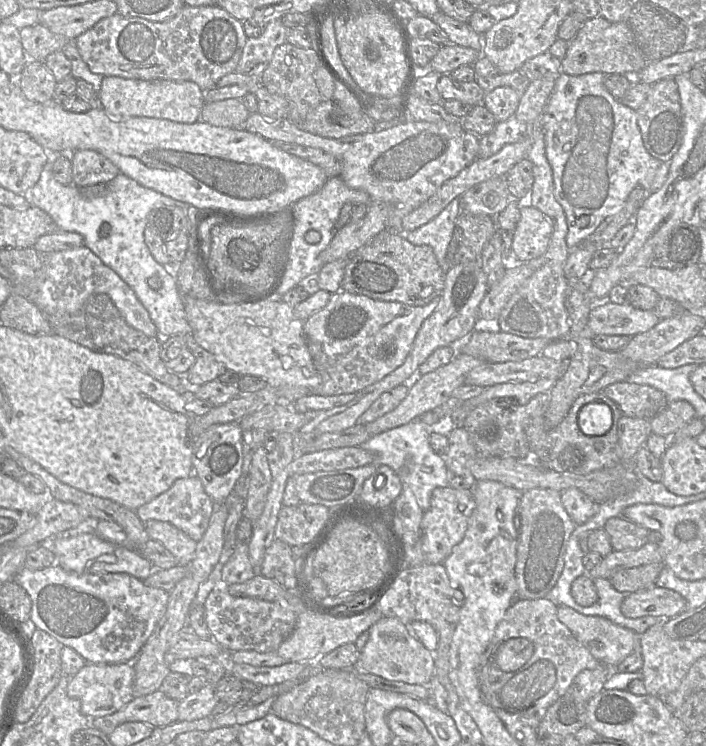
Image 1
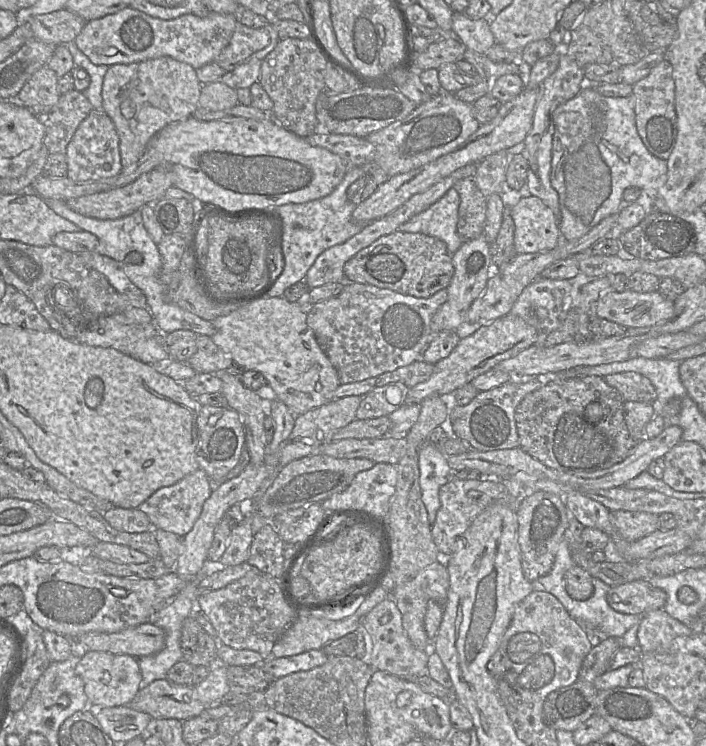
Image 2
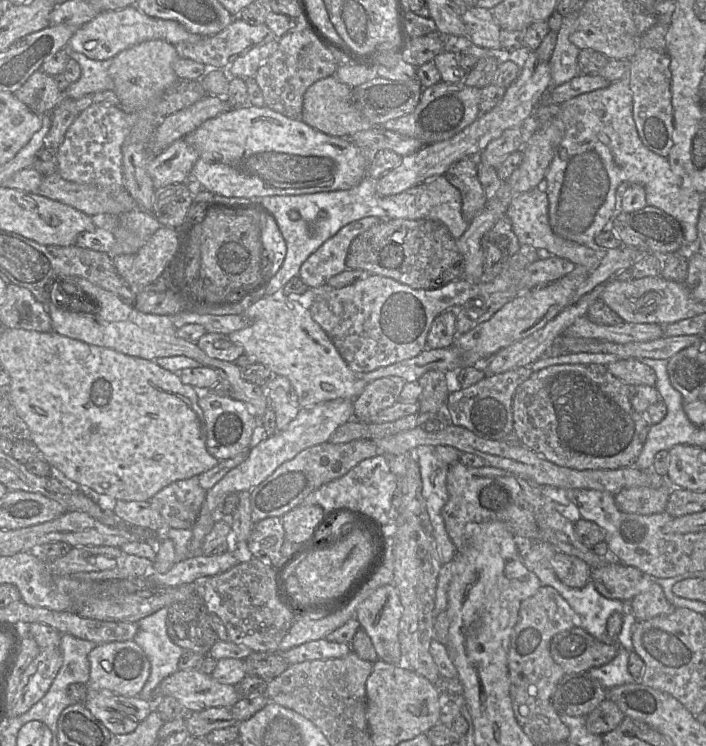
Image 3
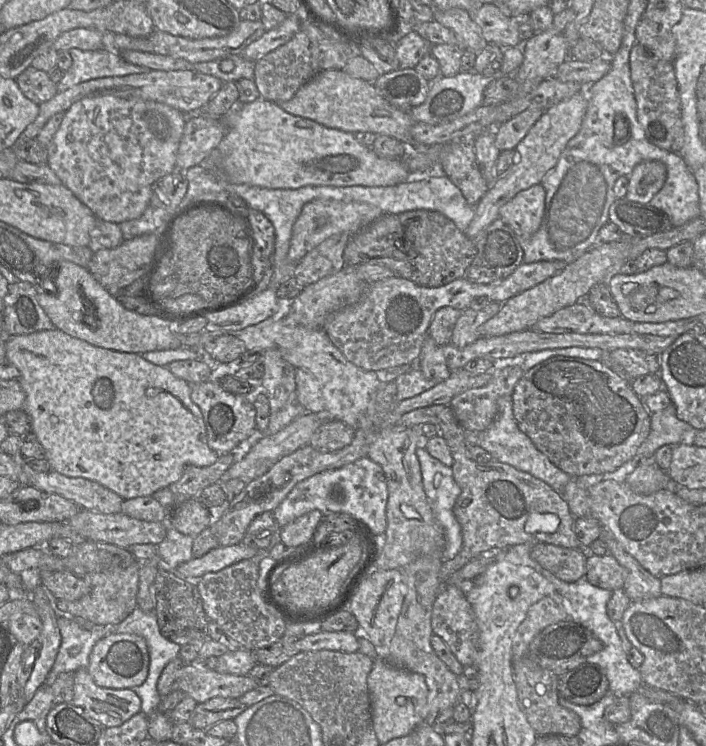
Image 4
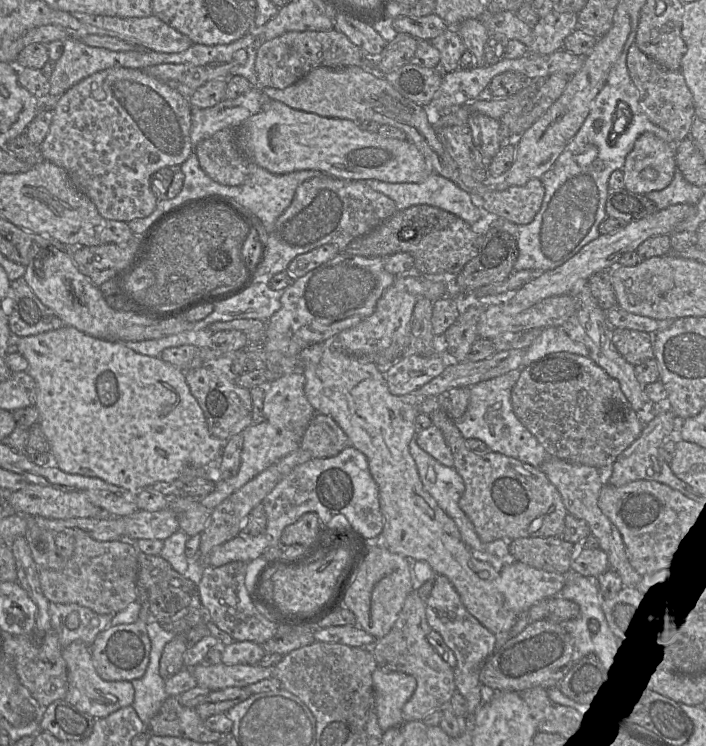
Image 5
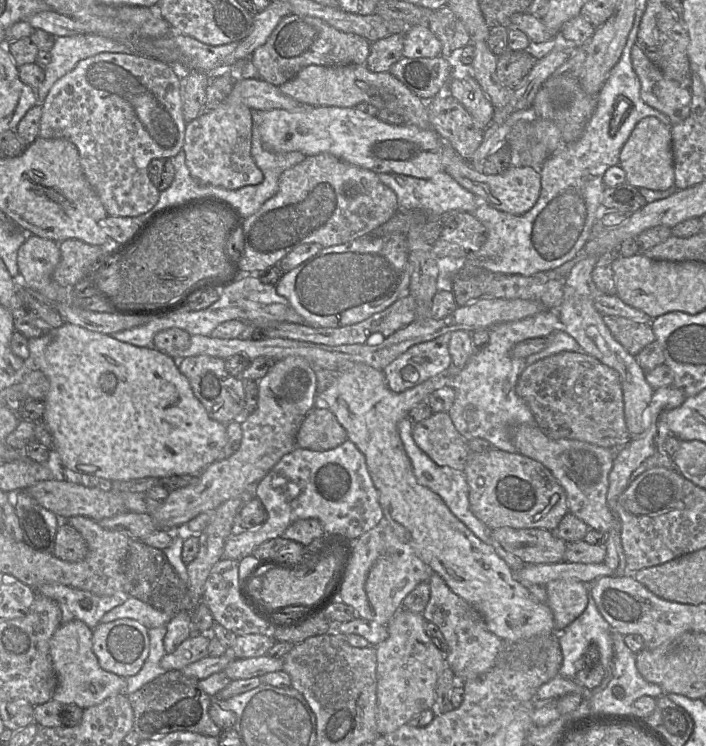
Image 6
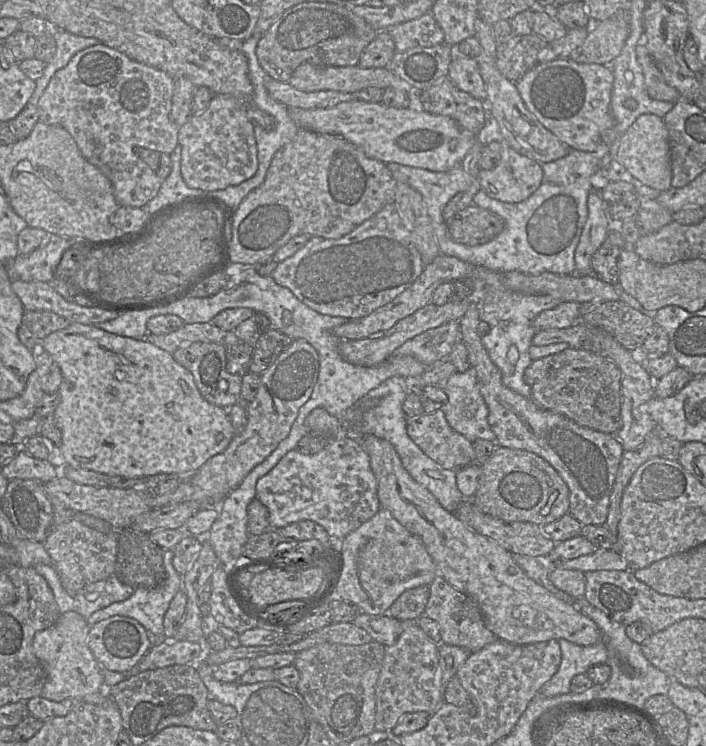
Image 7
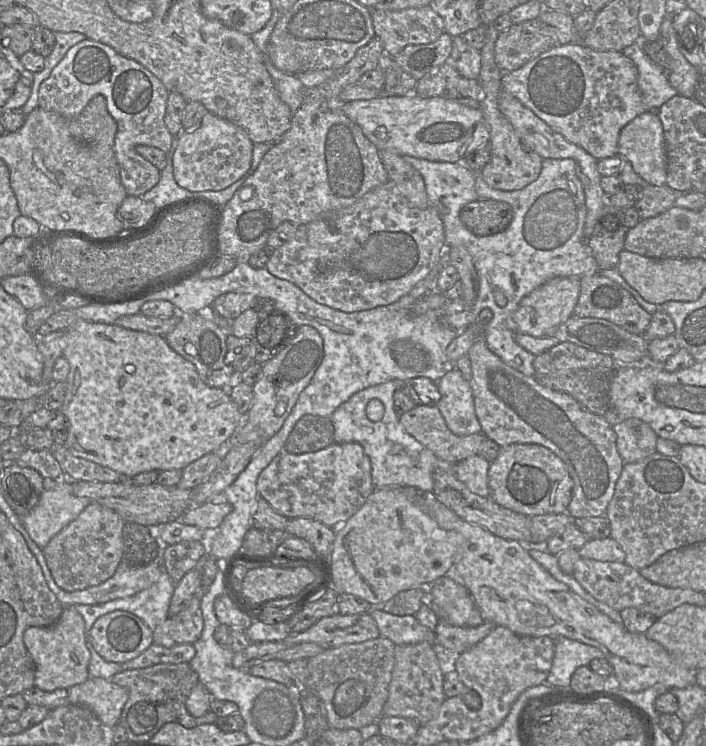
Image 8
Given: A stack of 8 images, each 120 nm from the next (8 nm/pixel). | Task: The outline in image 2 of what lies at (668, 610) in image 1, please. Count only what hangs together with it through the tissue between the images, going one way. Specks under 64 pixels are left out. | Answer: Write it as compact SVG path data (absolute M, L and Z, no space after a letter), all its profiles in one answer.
M640 579L619 586L610 587L607 602L615 610L624 614L643 615L646 612L663 609L667 594Z

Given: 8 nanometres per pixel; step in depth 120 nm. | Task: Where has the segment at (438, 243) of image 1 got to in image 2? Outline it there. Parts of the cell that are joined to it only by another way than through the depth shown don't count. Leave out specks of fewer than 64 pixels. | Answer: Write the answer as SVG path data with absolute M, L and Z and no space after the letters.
M452 187L438 201L398 229L402 232L436 237L445 242L448 252L453 256L463 244L457 231L459 206L460 196Z

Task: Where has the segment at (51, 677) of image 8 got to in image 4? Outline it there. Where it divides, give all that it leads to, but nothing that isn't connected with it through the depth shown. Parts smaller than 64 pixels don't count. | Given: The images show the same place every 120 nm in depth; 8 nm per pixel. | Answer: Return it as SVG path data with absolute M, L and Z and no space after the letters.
M88 668L75 671L74 696L71 702L81 707L103 727L117 727L141 711L141 699L134 689L98 686Z

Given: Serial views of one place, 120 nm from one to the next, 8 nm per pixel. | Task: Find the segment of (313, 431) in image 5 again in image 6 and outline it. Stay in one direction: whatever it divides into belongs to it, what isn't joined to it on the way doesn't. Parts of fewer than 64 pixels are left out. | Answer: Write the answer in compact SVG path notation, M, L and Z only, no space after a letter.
M328 408L312 409L296 434L296 446L312 451L334 449L348 439L345 429Z

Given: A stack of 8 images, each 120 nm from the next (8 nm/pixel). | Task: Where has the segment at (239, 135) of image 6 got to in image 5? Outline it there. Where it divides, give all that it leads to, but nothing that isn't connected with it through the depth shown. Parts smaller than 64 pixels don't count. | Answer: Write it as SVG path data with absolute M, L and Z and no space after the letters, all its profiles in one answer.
M236 129L218 131L194 148L202 170L215 182L226 186L243 185L250 161L235 147Z

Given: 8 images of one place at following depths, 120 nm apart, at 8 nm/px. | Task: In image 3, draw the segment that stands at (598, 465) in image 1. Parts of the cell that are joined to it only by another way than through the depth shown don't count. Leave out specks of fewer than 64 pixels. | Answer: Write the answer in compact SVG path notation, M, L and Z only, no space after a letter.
M559 364L552 365L533 372L515 391L512 400L512 415L514 432L520 443L543 457L547 461L561 467L576 470L614 470L622 467L635 466L648 436L651 424L645 413L636 412L629 401L629 386L613 376L606 366L600 364Z

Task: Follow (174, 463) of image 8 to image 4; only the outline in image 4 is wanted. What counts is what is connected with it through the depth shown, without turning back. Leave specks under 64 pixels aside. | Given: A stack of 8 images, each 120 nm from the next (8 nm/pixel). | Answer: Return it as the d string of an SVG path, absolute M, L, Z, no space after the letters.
M59 329L38 331L26 335L9 336L5 344L5 358L19 370L18 381L25 392L23 409L31 422L31 431L43 448L43 456L52 470L68 476L82 477L98 482L119 495L123 500L152 496L159 489L177 482L186 466L209 466L216 462L219 454L207 444L207 433L200 408L191 400L191 387L183 379L176 377L168 367L157 366L145 360L140 354L119 352L100 348L86 341L72 337Z

